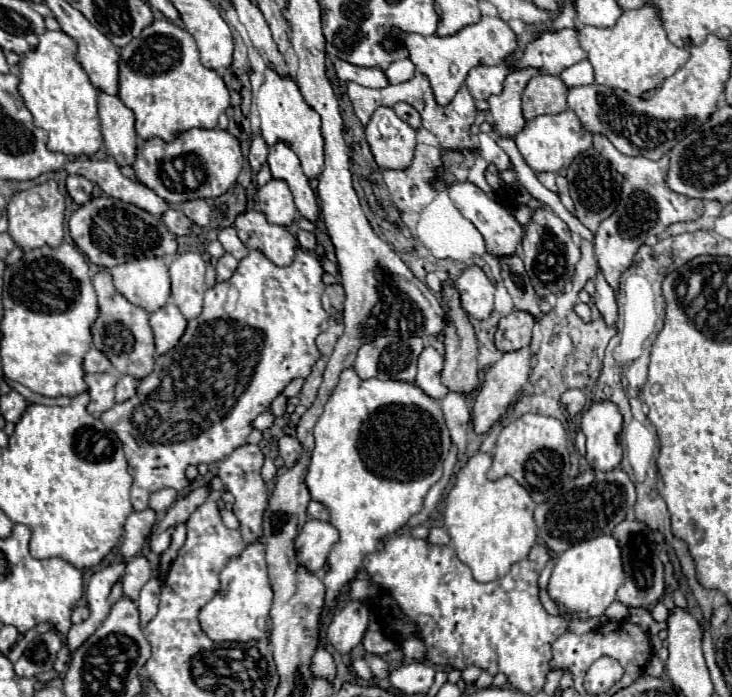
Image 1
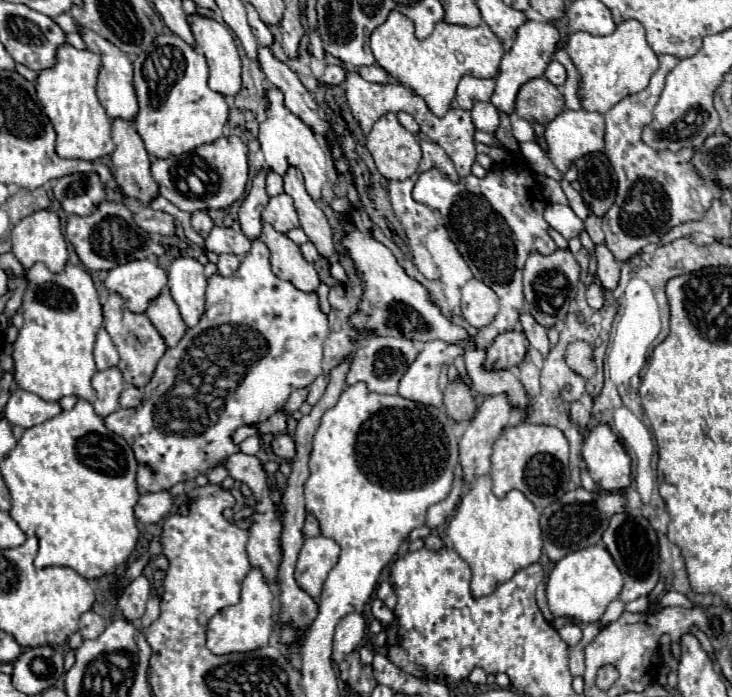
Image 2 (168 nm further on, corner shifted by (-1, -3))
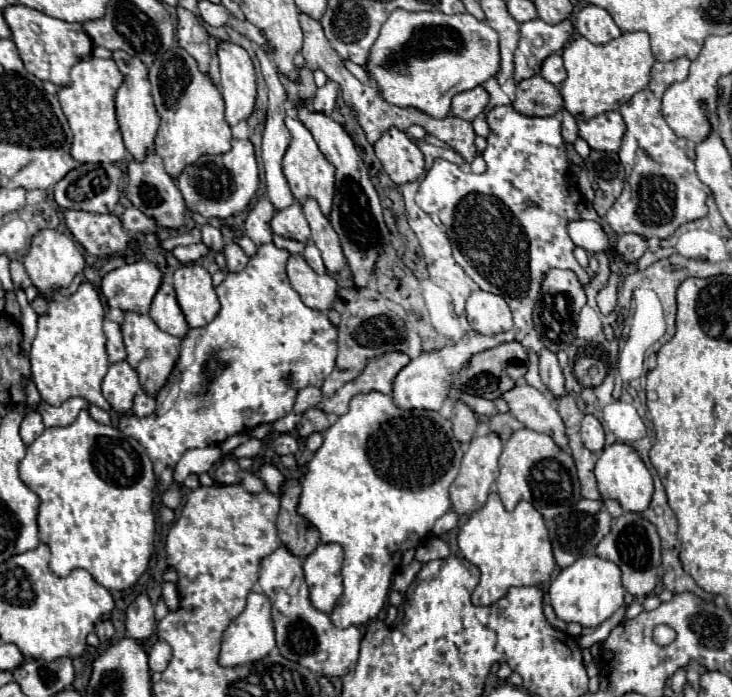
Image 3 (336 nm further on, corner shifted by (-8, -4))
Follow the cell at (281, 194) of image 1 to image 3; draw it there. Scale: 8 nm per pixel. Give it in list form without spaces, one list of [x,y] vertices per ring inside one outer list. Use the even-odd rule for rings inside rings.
[[[291,204],[285,210],[277,210],[273,220],[271,220],[271,228],[275,234],[285,236],[285,238],[293,238],[293,240],[303,240],[307,242],[309,234],[309,224],[305,220],[305,214],[301,210],[301,204]]]

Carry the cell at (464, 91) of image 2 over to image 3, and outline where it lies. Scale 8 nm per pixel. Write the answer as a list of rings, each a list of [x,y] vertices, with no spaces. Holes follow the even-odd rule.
[[[477,86],[473,90],[465,90],[453,98],[451,112],[457,118],[473,120],[477,114],[481,114],[489,104],[489,92],[483,86]]]

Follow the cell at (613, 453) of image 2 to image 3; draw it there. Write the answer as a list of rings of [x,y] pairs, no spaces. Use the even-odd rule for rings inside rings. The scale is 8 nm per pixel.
[[[613,442],[613,444],[605,446],[597,458],[595,476],[597,476],[599,492],[603,498],[619,500],[619,504],[629,512],[643,512],[649,506],[651,494],[653,494],[653,478],[651,478],[649,470],[645,468],[637,450],[631,448],[629,444]]]

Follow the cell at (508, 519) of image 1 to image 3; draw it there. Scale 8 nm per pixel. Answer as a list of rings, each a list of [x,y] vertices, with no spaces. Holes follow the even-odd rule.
[[[497,492],[489,494],[487,504],[481,510],[469,514],[467,522],[459,528],[457,540],[463,556],[481,572],[481,582],[471,596],[473,604],[479,606],[497,602],[511,586],[543,584],[555,568],[551,540],[539,510],[535,510],[529,502],[519,502],[515,510],[507,512]]]

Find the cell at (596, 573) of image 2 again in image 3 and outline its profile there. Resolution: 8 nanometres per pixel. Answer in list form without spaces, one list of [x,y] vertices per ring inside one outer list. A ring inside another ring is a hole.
[[[583,556],[575,560],[575,564],[559,572],[549,588],[549,598],[555,614],[565,622],[579,622],[585,628],[595,628],[607,620],[619,606],[623,606],[623,596],[625,590],[621,584],[619,566],[599,556]]]

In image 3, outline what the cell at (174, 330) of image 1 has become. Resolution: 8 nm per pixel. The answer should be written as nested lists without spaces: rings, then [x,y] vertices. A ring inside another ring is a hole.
[[[163,282],[161,288],[157,290],[153,304],[151,304],[151,310],[149,310],[149,316],[153,318],[153,322],[163,332],[167,332],[171,336],[185,338],[187,332],[189,332],[187,320],[185,320],[181,308],[177,304],[177,298],[175,298],[175,290],[167,282]]]

